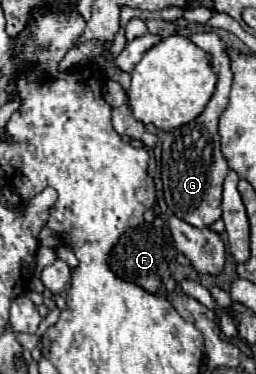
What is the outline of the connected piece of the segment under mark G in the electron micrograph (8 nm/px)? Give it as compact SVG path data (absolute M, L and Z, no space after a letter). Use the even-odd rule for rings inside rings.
M198 32L188 38L212 56L214 66L218 68L218 84L212 100L208 102L208 106L198 118L164 136L162 182L164 182L164 200L168 204L168 210L172 210L174 216L182 218L192 226L204 228L204 226L212 226L222 216L222 184L230 168L220 150L218 118L228 106L228 94L230 94L234 74L230 70L230 56L226 54L226 44L220 40L216 32Z

